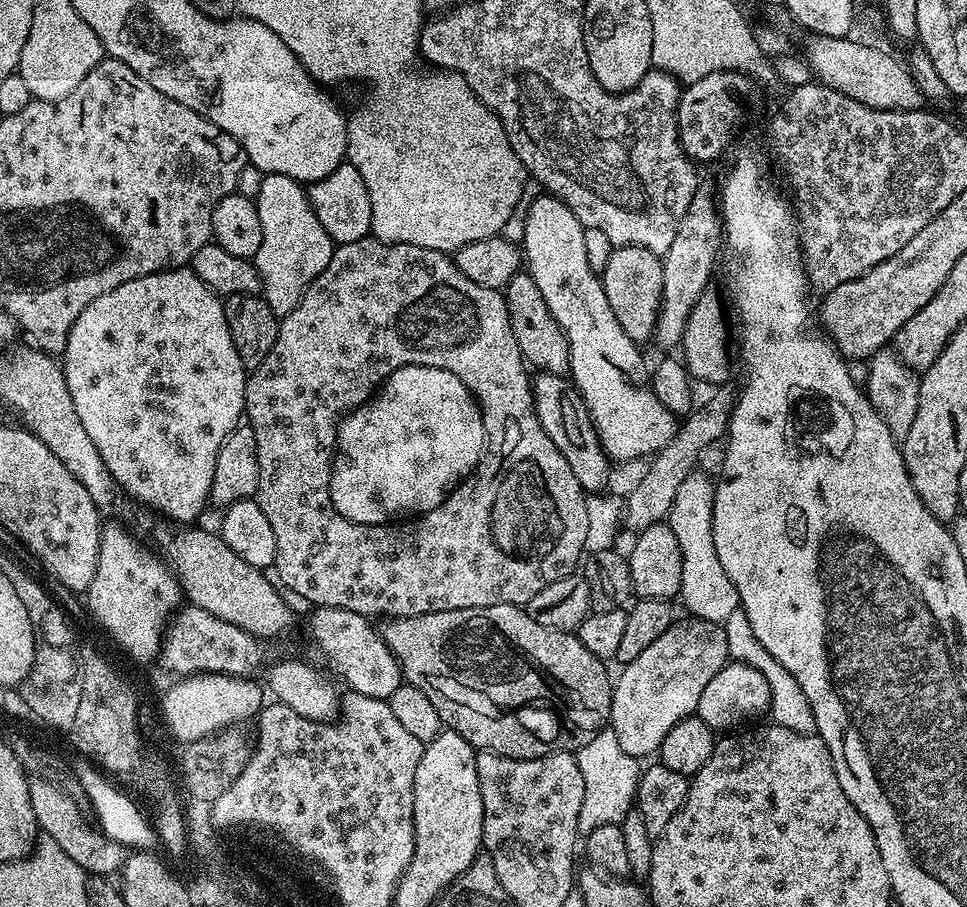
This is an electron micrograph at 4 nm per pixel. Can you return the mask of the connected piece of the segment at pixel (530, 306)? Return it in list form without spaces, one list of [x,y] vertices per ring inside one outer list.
[[[527,271],[517,272],[507,287],[503,289],[503,294],[508,307],[510,326],[514,330],[518,350],[524,355],[525,361],[540,372],[552,372],[555,376],[565,375],[570,368],[568,339],[564,328],[558,326],[550,306],[546,306],[546,302],[542,298],[542,290],[538,290],[534,278],[529,276]]]

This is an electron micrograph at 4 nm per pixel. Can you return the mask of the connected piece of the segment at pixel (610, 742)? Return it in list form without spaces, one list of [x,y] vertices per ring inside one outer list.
[[[610,730],[599,732],[593,740],[586,742],[586,746],[582,746],[575,753],[575,757],[578,770],[582,770],[582,782],[586,782],[586,798],[582,798],[582,810],[578,814],[580,832],[587,834],[598,830],[598,826],[620,824],[624,817],[633,811],[636,803],[636,791],[642,771],[641,761],[635,756],[626,754],[626,750],[618,746],[618,738]]]

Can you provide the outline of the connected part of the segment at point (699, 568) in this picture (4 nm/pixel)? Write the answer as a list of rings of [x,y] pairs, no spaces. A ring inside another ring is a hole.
[[[694,470],[678,488],[674,506],[668,511],[667,523],[674,532],[674,538],[682,554],[682,580],[680,582],[679,599],[689,608],[691,615],[698,620],[708,620],[712,624],[720,624],[730,618],[740,608],[740,595],[736,592],[734,582],[722,570],[722,562],[718,562],[718,554],[714,550],[712,537],[712,498],[713,481],[708,481]]]

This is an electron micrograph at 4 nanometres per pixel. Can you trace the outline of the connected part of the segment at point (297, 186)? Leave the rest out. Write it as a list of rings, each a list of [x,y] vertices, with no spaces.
[[[277,172],[265,175],[261,180],[264,181],[254,192],[254,199],[258,218],[262,221],[262,246],[258,246],[254,263],[260,276],[259,291],[264,301],[277,318],[283,318],[294,310],[294,306],[298,306],[308,283],[326,270],[334,242],[326,230],[322,230],[322,222],[318,222],[301,181]]]

